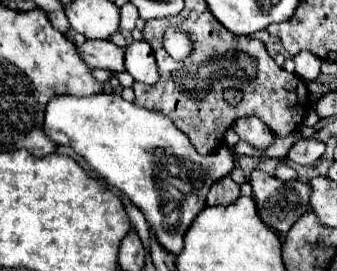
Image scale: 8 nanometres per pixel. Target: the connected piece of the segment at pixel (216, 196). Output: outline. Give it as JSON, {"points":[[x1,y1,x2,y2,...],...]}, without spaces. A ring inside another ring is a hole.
{"points":[[224,177,214,183,208,193,208,205,230,205,240,197,240,185,232,181,232,177]]}

